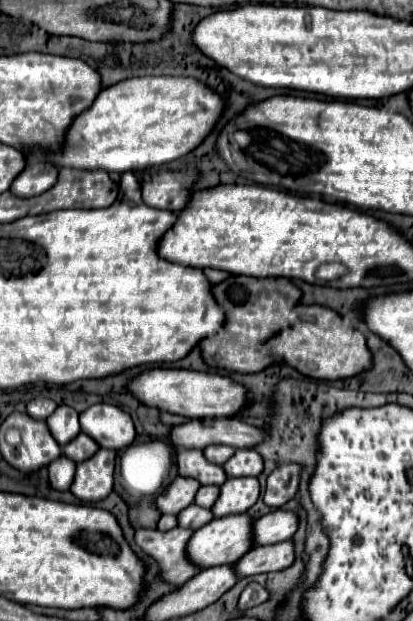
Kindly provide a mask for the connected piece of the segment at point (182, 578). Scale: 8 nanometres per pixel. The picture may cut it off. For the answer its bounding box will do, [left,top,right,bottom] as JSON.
[136,527,198,585]

